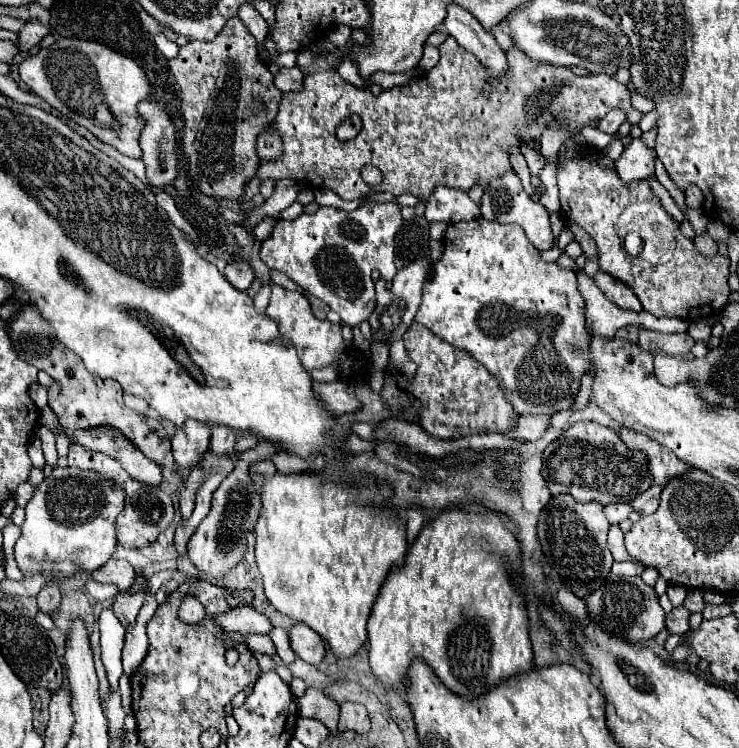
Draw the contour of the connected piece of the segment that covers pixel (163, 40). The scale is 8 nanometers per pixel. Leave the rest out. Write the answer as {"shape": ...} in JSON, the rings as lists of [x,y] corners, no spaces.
{"shape":[[[158,34],[158,36],[154,38],[154,42],[156,42],[158,50],[160,50],[166,58],[174,58],[174,56],[178,54],[178,46],[176,46],[174,42],[170,42],[164,34]]]}

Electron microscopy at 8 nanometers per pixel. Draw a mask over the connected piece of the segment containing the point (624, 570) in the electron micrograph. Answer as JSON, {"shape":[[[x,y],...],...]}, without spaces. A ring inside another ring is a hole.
{"shape":[[[614,562],[612,572],[614,574],[624,574],[624,576],[640,576],[644,566],[638,566],[634,562]]]}

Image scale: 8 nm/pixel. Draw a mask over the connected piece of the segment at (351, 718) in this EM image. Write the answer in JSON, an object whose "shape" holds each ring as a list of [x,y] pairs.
{"shape":[[[342,702],[340,704],[340,720],[338,720],[340,730],[354,730],[354,732],[368,732],[370,730],[370,720],[368,712],[362,704],[350,704]]]}

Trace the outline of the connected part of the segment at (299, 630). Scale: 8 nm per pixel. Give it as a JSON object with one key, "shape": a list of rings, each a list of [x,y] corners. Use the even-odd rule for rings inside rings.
{"shape":[[[296,624],[288,634],[290,634],[290,642],[292,642],[292,648],[298,658],[302,658],[308,664],[322,662],[322,658],[326,654],[324,642],[322,642],[322,638],[318,638],[318,634],[310,626]],[[316,640],[318,640],[318,644],[316,644]]]}

